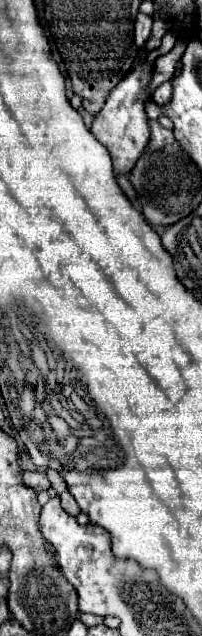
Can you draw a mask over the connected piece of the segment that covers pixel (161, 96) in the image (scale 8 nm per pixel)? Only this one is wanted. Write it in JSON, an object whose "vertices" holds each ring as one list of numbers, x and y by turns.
{"vertices":[[170,81,160,85,152,95,152,100,159,106,166,105,171,100,172,84]]}

